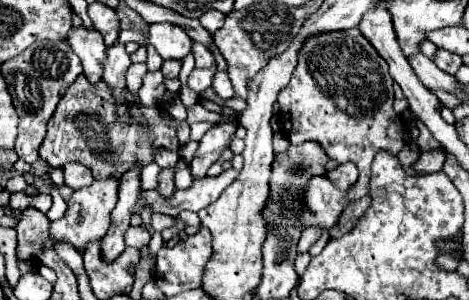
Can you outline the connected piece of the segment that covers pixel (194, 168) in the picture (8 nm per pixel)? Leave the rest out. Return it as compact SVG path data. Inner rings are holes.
M220 122L214 128L210 128L204 138L200 140L200 148L194 154L194 160L190 162L192 178L204 178L206 170L220 158L220 154L228 148L232 140L232 124Z

